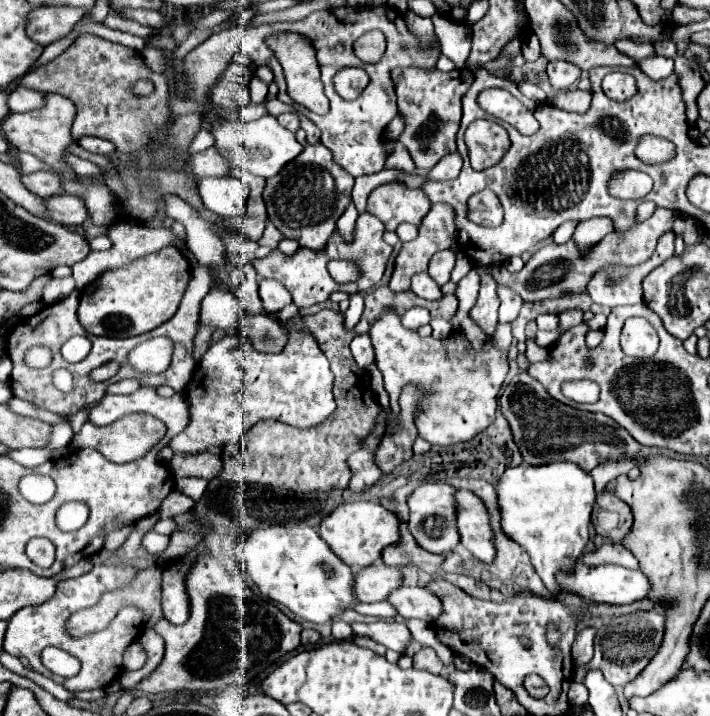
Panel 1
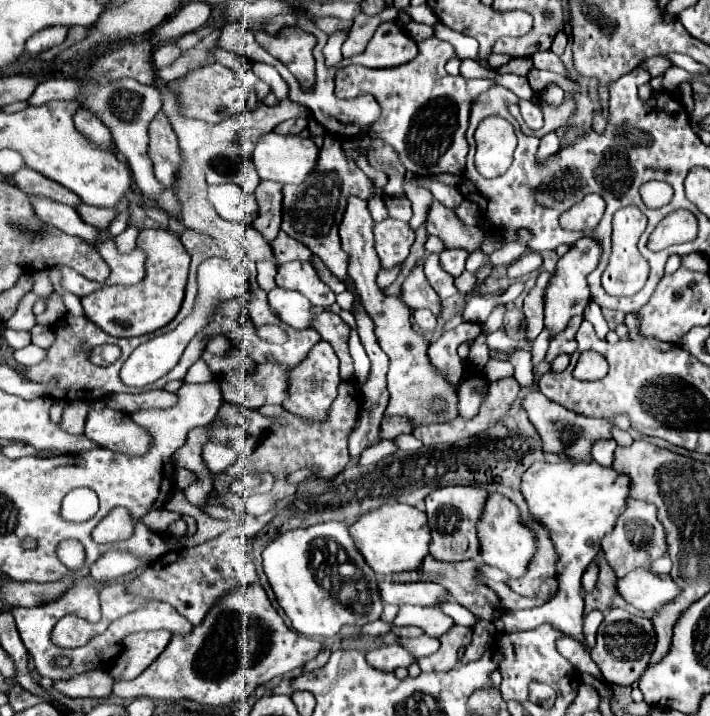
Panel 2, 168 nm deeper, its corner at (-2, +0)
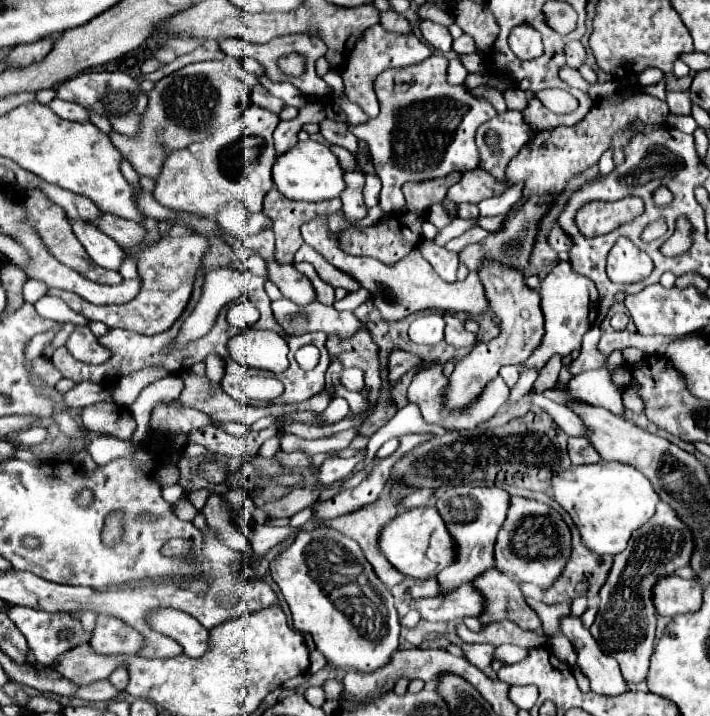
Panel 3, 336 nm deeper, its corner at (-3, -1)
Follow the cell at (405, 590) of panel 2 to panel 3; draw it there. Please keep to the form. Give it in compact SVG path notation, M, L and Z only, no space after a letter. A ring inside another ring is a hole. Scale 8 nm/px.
M463 583L449 593L415 599L409 607L419 611L421 619L427 621L461 621L463 617L477 617L483 611L483 597L469 583Z

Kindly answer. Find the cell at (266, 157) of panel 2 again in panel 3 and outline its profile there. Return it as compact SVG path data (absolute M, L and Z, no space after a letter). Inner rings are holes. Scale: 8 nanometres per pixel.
M313 139L299 141L289 151L277 155L273 165L273 183L285 197L299 201L313 201L313 203L337 197L345 185L337 157L329 151L327 145Z

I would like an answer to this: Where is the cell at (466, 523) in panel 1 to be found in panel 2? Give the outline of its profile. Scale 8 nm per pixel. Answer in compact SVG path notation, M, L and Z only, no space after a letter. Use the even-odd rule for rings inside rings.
M496 492L488 496L486 508L478 522L478 538L482 546L480 556L484 564L504 570L510 578L522 578L526 574L526 568L530 566L530 560L536 552L536 532L520 520L520 510L512 500Z

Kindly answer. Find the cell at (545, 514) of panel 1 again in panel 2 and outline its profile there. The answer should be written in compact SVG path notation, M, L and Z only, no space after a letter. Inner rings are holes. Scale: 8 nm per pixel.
M536 462L524 472L520 488L532 516L536 516L546 528L552 530L552 540L560 554L556 564L560 590L544 606L502 614L496 622L496 628L498 632L522 632L548 622L564 636L578 640L586 648L586 638L582 634L584 600L580 578L594 556L600 552L602 536L614 530L614 520L626 510L630 500L630 478L596 462Z

